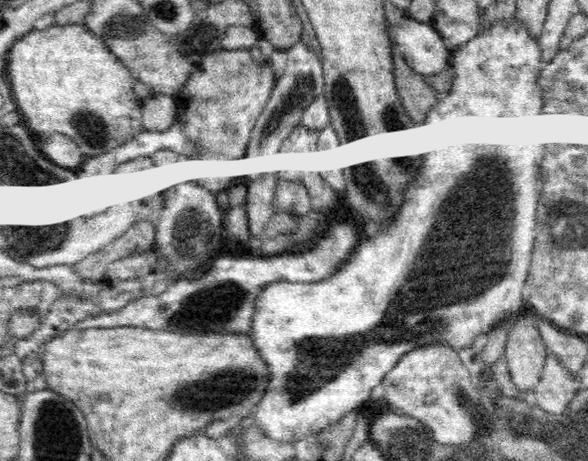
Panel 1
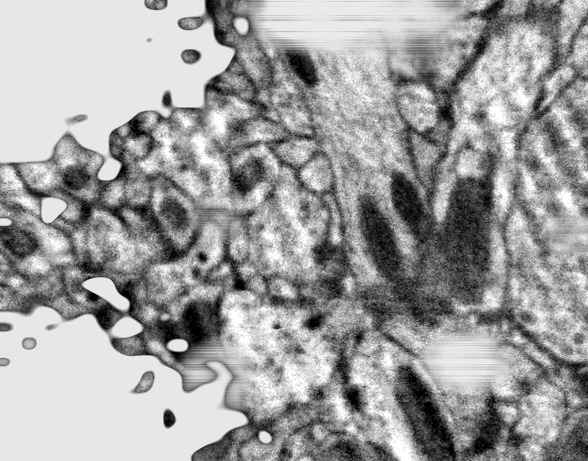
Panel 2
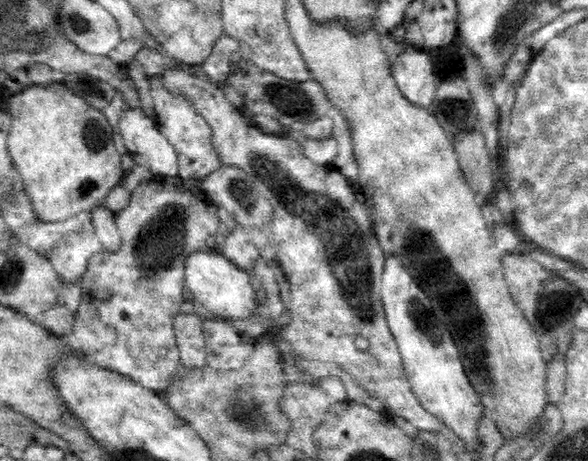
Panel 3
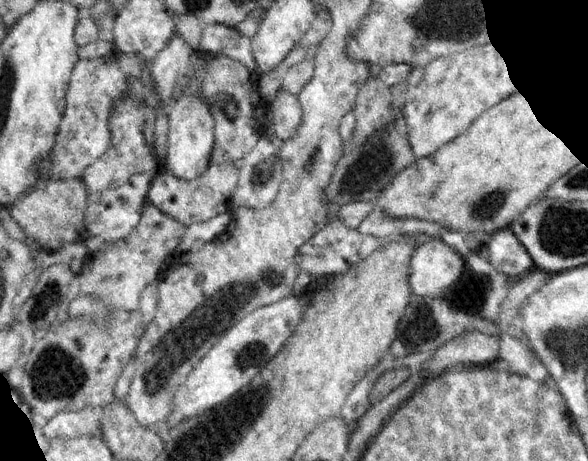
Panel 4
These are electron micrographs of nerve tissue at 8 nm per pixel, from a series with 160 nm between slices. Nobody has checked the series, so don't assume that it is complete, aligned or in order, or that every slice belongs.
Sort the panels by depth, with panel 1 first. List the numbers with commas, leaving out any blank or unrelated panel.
1, 2, 3, 4

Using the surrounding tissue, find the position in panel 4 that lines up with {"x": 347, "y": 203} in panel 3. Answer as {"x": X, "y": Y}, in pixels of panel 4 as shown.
{"x": 304, "y": 251}

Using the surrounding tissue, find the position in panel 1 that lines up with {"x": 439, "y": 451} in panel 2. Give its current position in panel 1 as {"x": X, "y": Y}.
{"x": 475, "y": 434}

